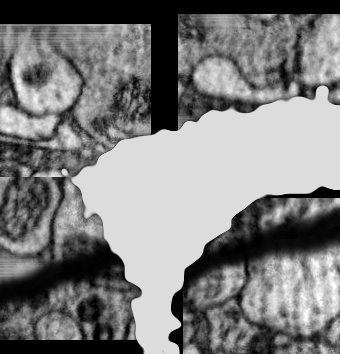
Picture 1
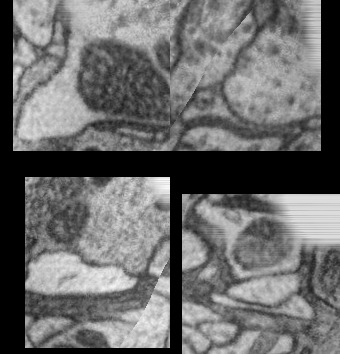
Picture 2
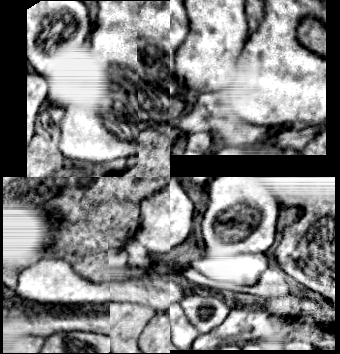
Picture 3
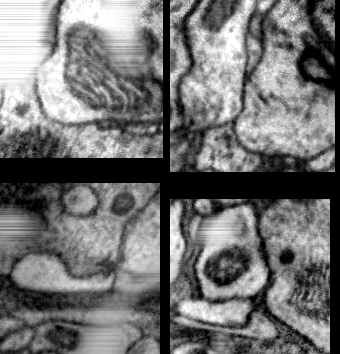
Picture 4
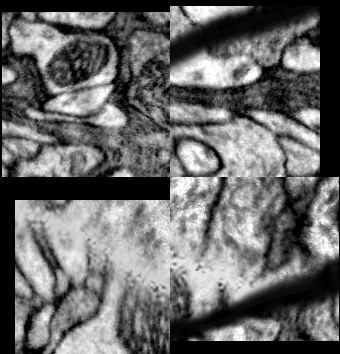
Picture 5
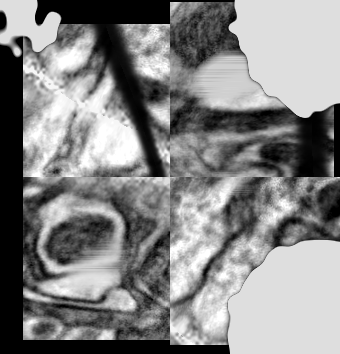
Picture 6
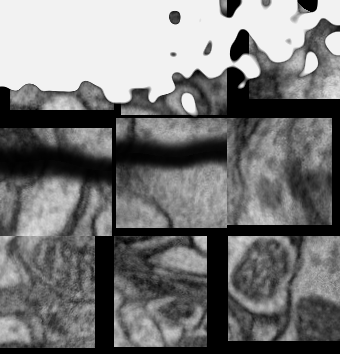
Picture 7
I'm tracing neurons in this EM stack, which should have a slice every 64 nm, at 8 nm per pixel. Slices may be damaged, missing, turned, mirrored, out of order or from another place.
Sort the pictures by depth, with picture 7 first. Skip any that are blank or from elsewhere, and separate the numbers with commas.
7, 1, 4, 3, 6, 2, 5

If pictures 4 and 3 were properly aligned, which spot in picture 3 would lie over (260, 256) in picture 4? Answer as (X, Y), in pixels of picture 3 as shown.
(267, 213)

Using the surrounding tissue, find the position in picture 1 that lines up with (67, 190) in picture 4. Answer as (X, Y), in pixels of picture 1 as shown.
(45, 321)

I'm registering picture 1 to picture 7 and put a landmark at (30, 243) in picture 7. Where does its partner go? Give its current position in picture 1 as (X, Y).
(80, 115)

